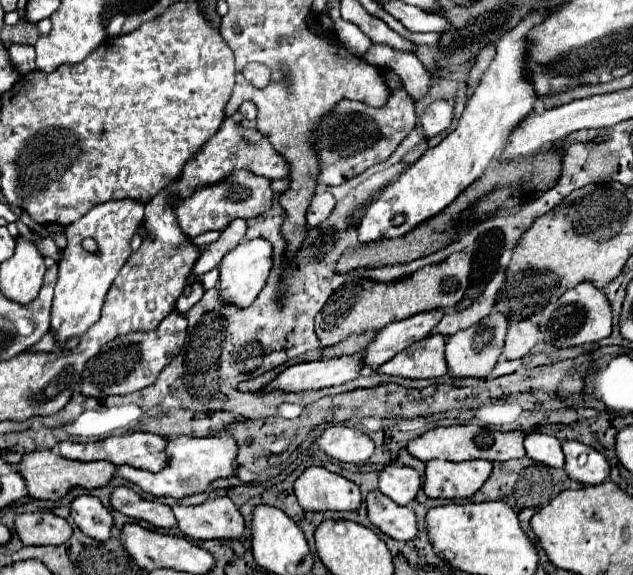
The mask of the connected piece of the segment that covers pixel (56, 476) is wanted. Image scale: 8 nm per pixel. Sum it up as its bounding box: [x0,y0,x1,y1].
[19,450,117,500]

